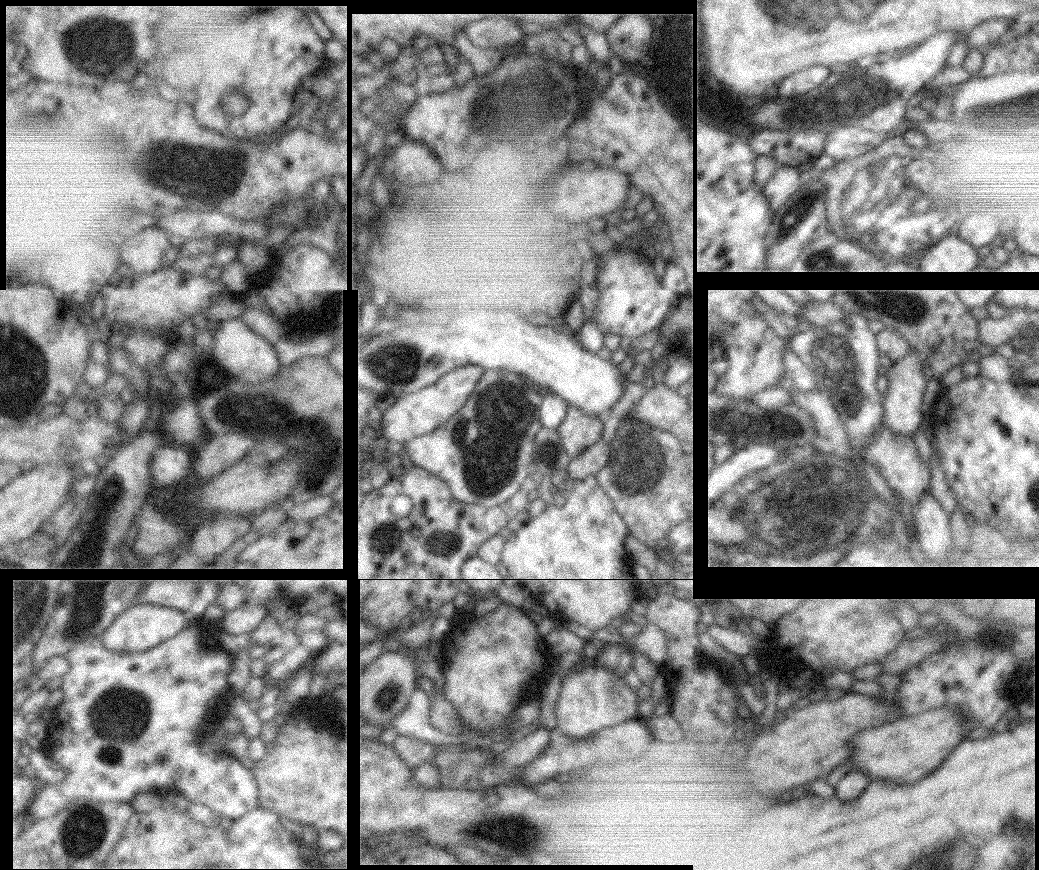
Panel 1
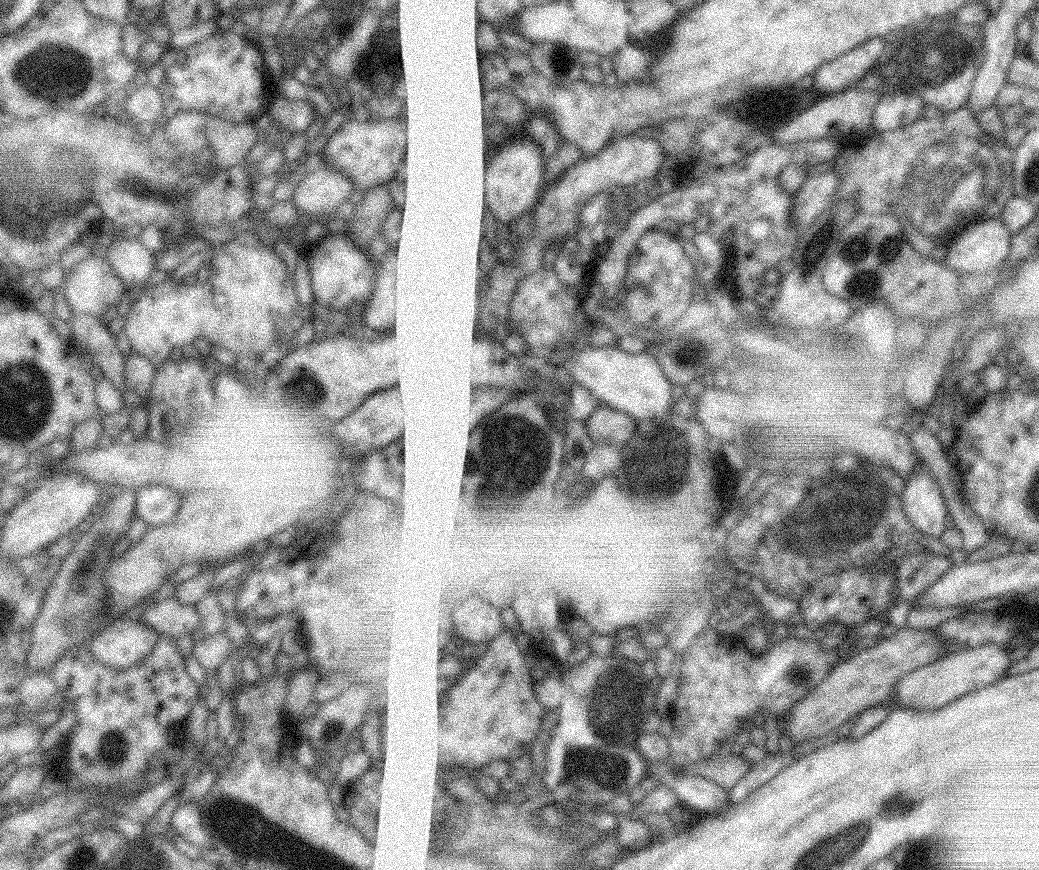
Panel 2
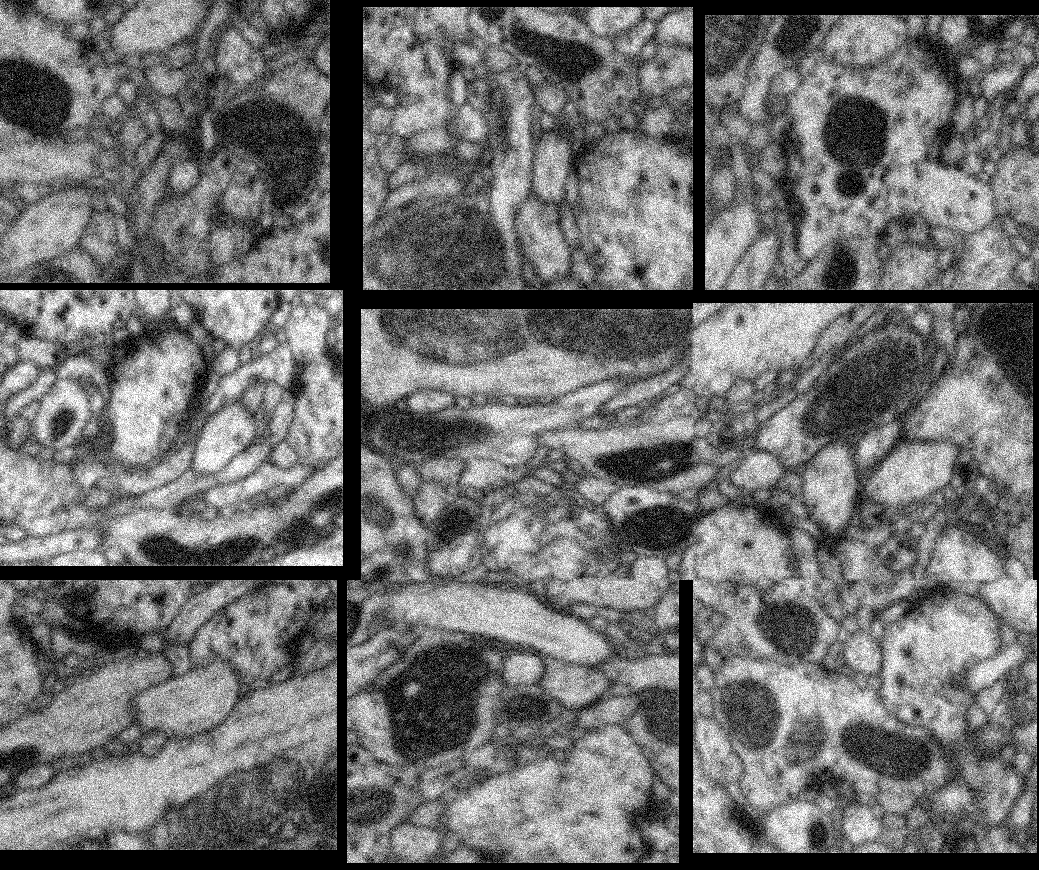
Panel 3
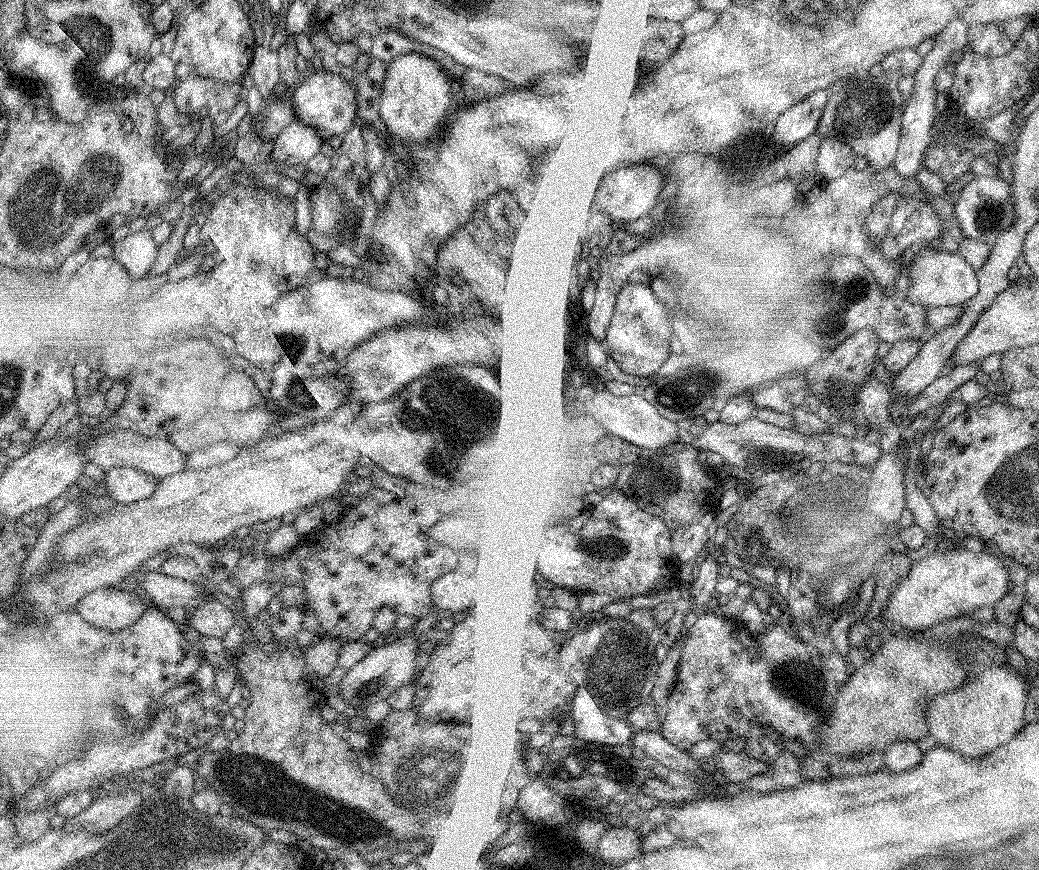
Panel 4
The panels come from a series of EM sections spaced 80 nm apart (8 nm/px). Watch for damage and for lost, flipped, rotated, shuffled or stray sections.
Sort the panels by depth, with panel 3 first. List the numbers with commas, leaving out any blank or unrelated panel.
3, 1, 2, 4

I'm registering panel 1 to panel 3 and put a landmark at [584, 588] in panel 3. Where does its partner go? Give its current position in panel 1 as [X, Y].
[597, 314]

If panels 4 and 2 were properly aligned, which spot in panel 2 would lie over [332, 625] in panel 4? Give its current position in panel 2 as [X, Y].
[322, 650]

